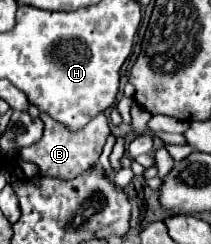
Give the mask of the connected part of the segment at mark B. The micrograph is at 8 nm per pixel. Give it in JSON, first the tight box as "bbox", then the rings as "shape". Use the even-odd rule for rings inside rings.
{"bbox":[18,112,110,178],"shape":[[[100,112],[98,116],[94,116],[84,128],[80,130],[70,130],[64,124],[60,124],[58,120],[54,120],[48,114],[42,114],[44,120],[44,136],[42,142],[36,142],[28,148],[20,150],[18,158],[30,160],[34,164],[38,164],[40,168],[40,176],[56,176],[56,178],[76,178],[80,172],[84,172],[86,168],[94,166],[102,154],[106,136],[110,134],[110,126],[108,126],[108,118],[104,116],[104,112]]]}

